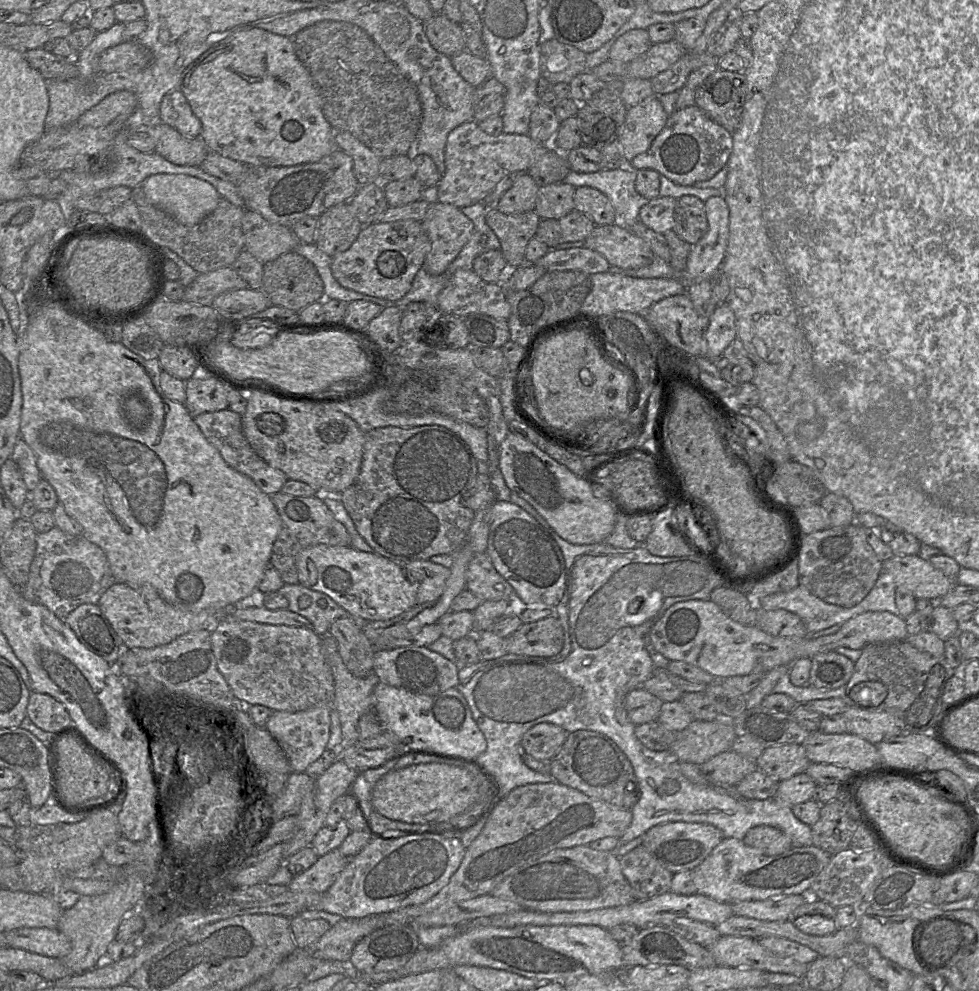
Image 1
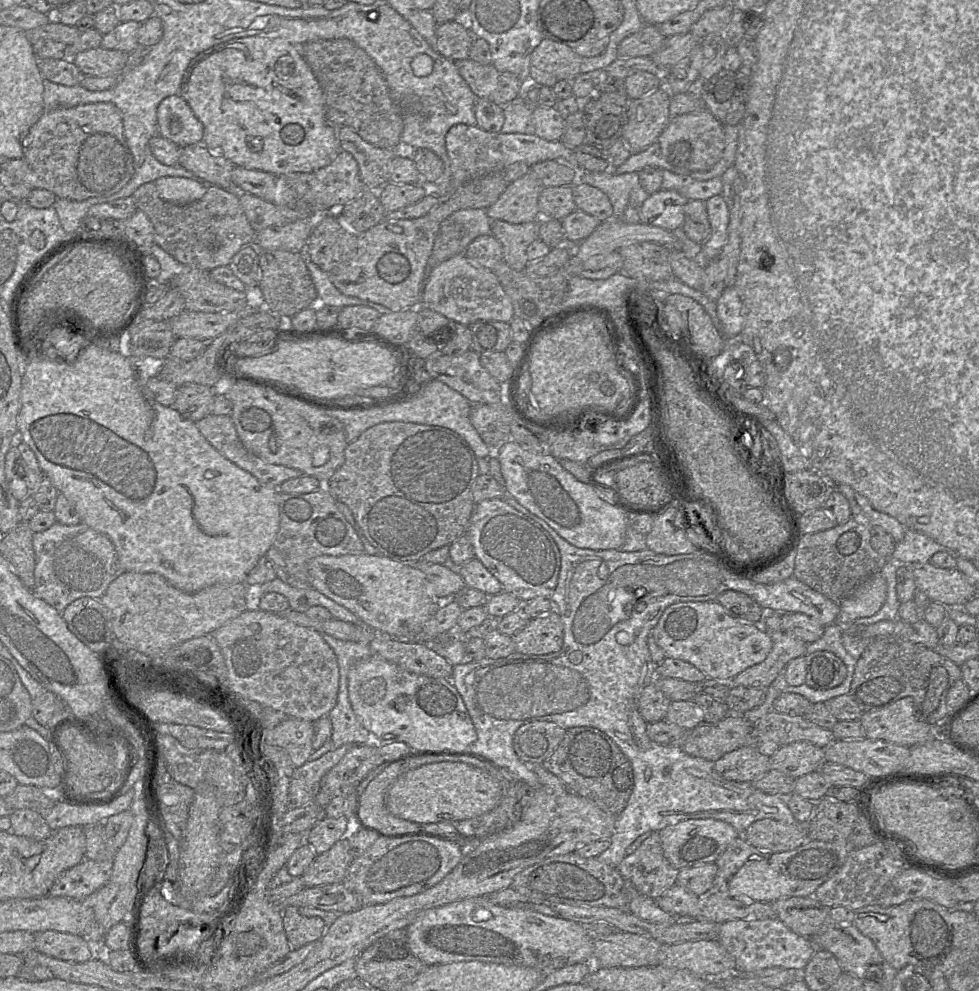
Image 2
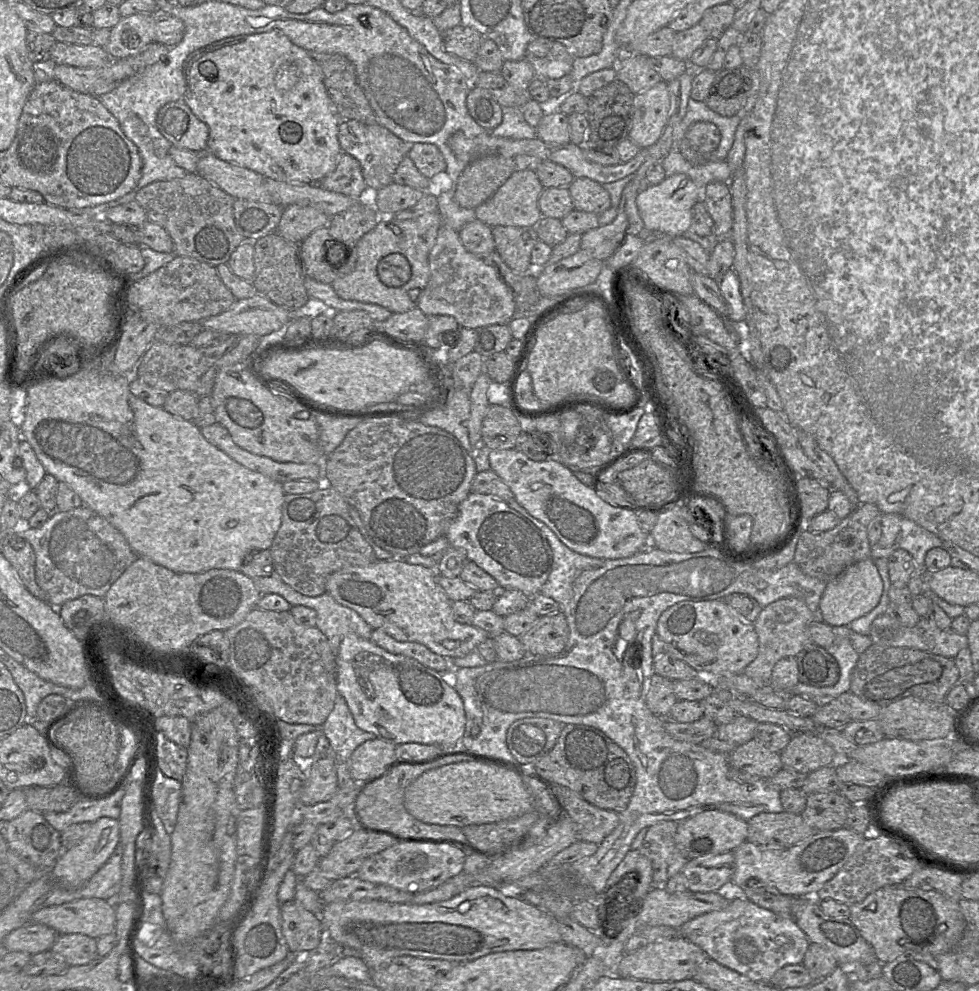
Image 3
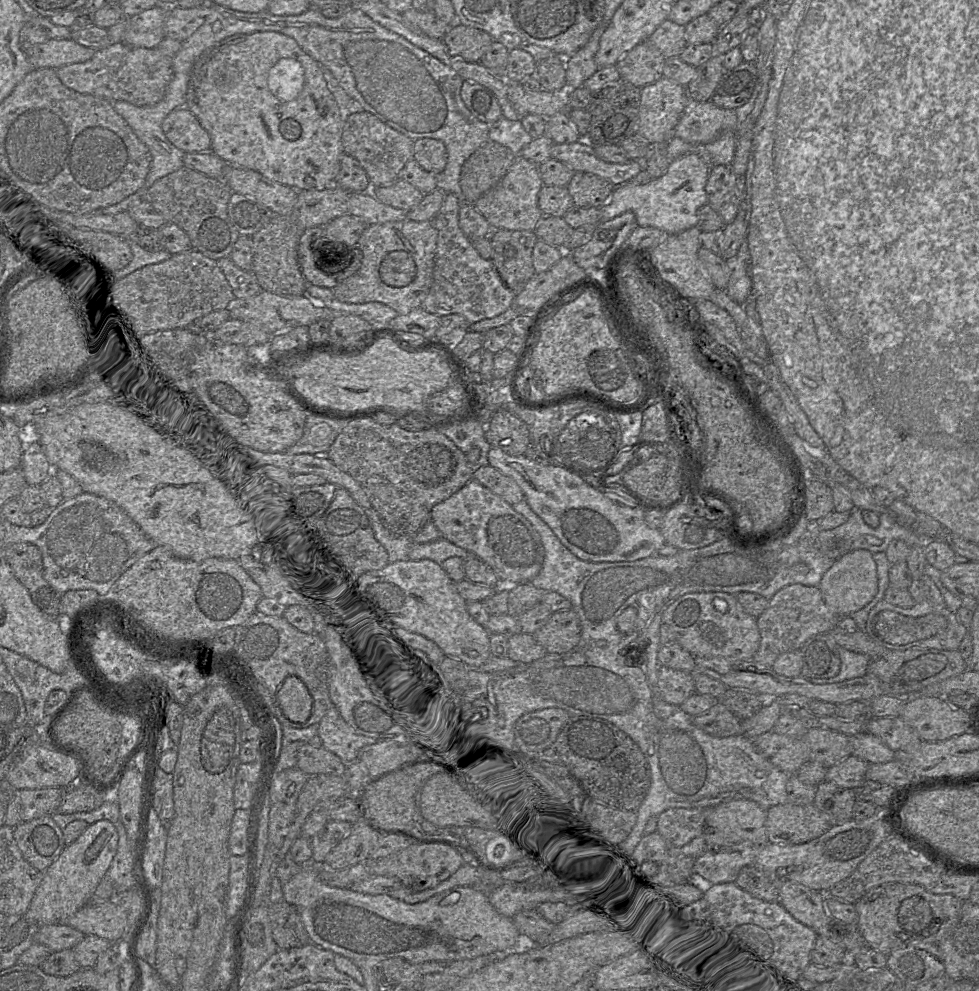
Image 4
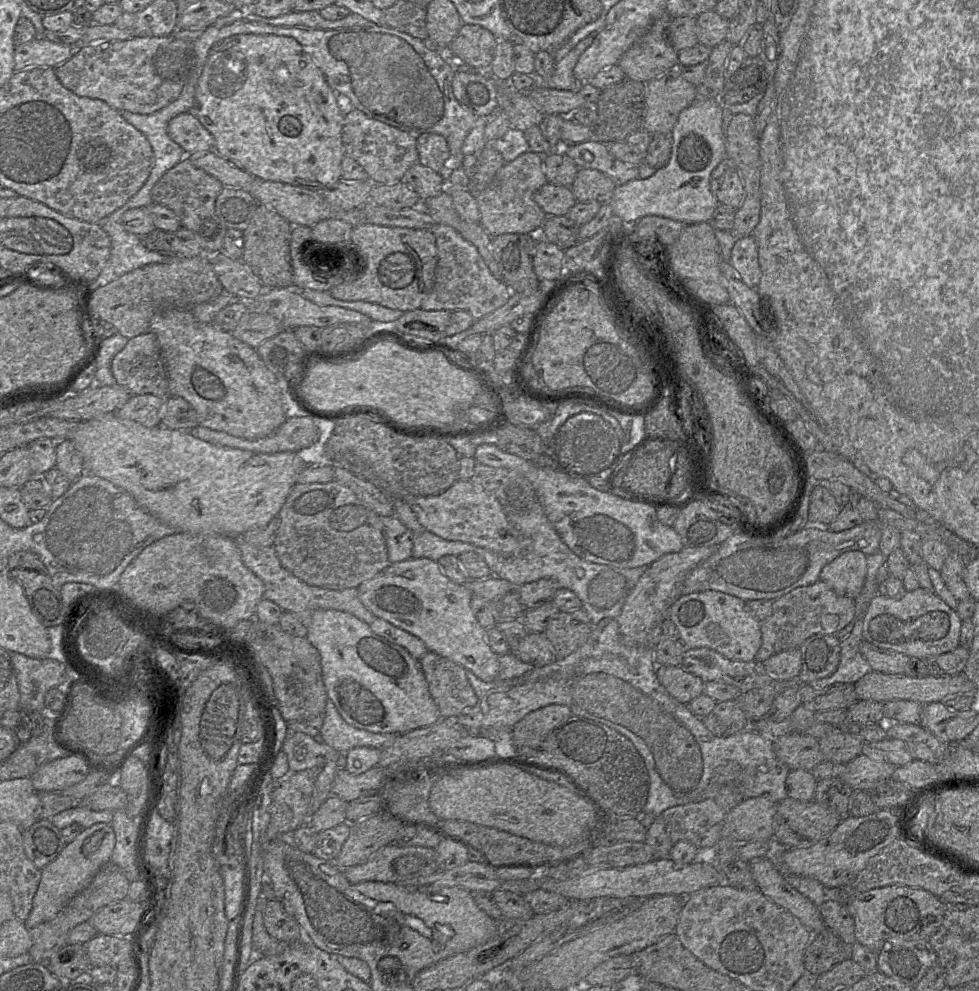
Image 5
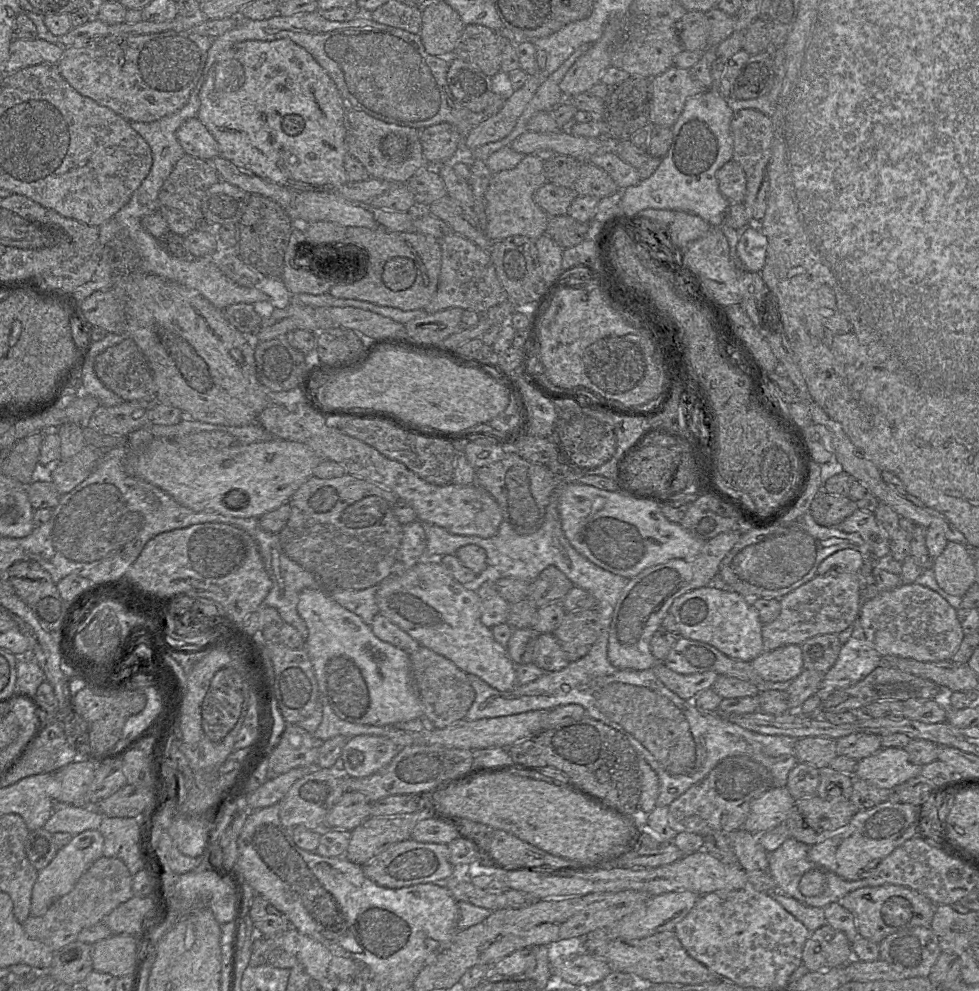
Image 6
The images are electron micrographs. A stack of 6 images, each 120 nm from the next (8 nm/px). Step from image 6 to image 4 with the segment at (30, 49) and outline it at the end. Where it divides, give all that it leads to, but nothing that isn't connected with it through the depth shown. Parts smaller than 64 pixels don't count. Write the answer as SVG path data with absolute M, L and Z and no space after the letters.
M49 39L35 48L28 61L33 69L58 69L68 64L85 62L94 55L95 51L71 39Z

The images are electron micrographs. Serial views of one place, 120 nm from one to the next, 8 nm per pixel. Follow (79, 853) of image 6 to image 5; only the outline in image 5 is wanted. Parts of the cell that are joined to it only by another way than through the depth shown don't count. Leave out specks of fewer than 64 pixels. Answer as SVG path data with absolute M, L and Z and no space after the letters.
M95 823L84 828L59 855L41 870L41 880L34 895L32 910L24 922L29 930L54 919L64 906L92 881L98 870L110 861L115 846L115 834L110 824Z

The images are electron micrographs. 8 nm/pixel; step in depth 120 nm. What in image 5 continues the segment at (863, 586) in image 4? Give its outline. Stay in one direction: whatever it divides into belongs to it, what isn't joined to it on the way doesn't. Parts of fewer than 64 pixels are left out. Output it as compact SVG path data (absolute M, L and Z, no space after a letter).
M861 551L844 552L824 566L820 580L838 595L856 599L867 574L867 556Z

